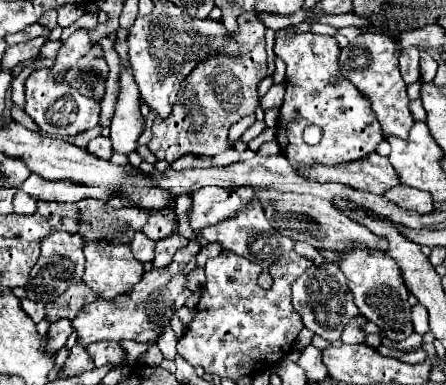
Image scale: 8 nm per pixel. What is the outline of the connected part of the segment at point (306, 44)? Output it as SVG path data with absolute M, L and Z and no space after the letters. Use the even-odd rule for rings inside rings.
M279 30L275 36L275 54L287 64L285 100L279 110L275 132L285 158L301 166L315 162L335 166L373 154L383 140L383 130L371 110L371 100L363 98L339 72L339 46L335 38L311 32L291 34L289 30ZM309 124L317 124L323 130L323 138L317 146L309 146L301 138Z

